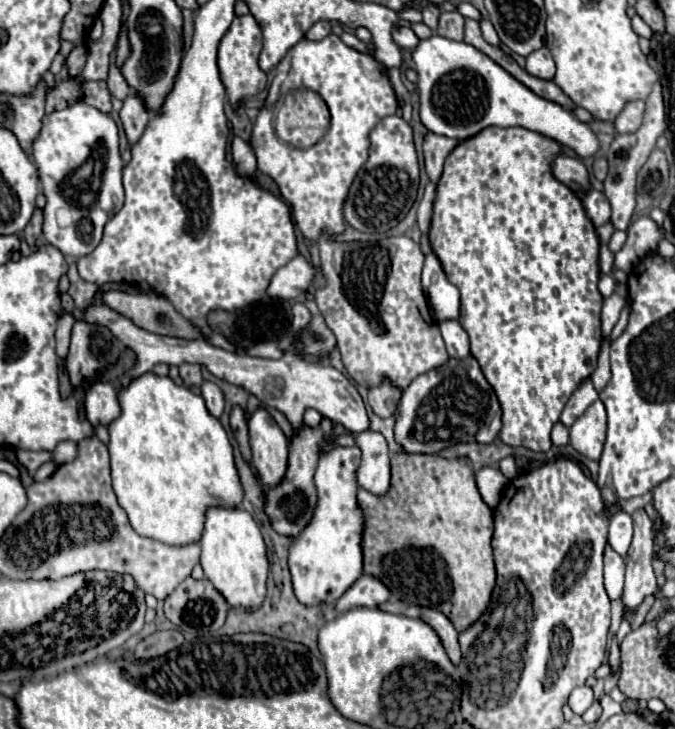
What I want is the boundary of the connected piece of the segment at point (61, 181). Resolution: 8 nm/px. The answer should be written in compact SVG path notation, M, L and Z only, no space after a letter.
M75 103L67 109L55 111L51 115L43 117L43 129L39 133L39 139L33 143L33 159L37 161L43 191L47 197L45 205L45 223L43 223L43 235L45 239L57 247L63 255L69 257L83 257L89 255L101 241L105 223L121 209L125 197L123 197L123 161L119 153L119 135L117 125L111 119L111 115L101 113L95 107Z

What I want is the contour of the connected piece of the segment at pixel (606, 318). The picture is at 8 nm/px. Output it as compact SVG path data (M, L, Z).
M615 269L613 277L619 279L619 285L611 297L603 300L601 310L601 329L604 331L604 336L607 337L610 336L613 327L615 327L621 309L627 305L627 275L623 271Z

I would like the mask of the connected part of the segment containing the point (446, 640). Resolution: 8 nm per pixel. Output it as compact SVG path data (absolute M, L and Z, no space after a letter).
M389 601L385 605L381 605L383 611L391 611L391 613L403 613L407 617L413 617L413 619L421 619L425 621L427 625L431 625L435 629L435 633L439 635L449 659L453 665L459 665L461 661L461 649L459 649L459 633L455 631L453 623L443 615L443 613L437 613L435 609L417 609L413 605L401 605L401 601Z

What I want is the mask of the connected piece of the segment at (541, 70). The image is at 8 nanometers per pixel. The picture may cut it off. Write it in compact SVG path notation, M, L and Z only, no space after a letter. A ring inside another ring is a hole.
M541 47L537 51L533 51L529 57L527 57L527 67L525 71L533 77L539 77L539 79L547 79L551 81L555 77L555 63L553 63L553 57L549 53L547 47Z

